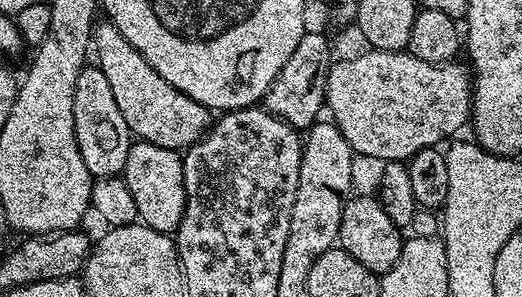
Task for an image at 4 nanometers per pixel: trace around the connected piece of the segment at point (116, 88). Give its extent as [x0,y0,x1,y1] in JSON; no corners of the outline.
[94,22,213,152]

